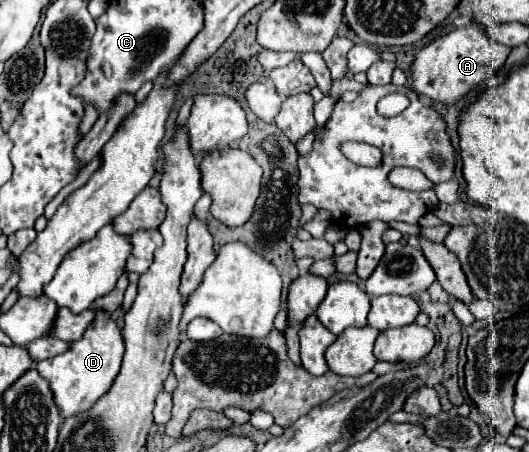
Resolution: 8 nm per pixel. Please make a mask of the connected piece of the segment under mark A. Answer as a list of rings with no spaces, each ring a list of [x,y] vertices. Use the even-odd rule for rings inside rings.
[[[465,27],[465,29],[455,29],[423,49],[419,49],[413,57],[411,63],[411,77],[413,77],[413,89],[417,93],[441,101],[441,103],[453,103],[457,97],[467,95],[469,91],[483,89],[489,79],[491,79],[491,69],[489,67],[503,67],[507,61],[507,55],[511,53],[509,47],[493,43],[485,29],[481,27]]]

